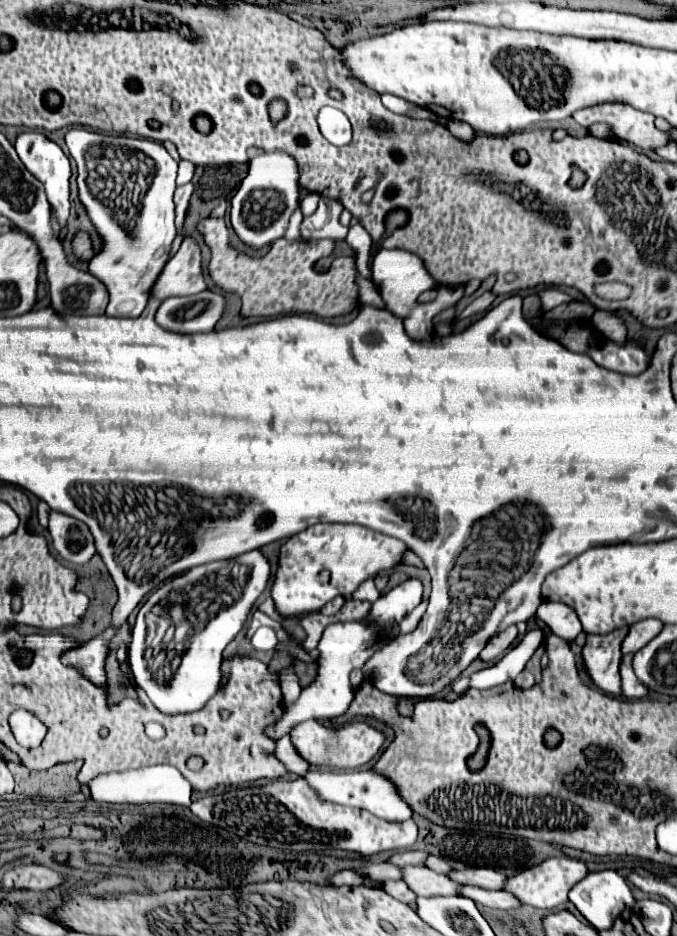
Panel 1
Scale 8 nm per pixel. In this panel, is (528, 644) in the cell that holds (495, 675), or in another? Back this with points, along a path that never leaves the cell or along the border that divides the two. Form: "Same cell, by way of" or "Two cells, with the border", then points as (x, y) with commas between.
Same cell, by way of (512, 662)

